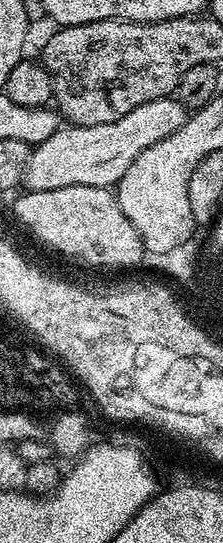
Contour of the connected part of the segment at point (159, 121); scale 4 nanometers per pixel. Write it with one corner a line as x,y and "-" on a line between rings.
175,97
162,98
161,100
149,100
149,104
141,104
141,108
133,108
121,116
121,120
113,120
113,124
93,124
92,126
72,126
70,124
60,125
49,140
34,147
27,161
27,172
25,175
25,186
27,190
56,190
57,188
69,188
70,186
105,186
114,187
125,176
129,164
149,148
149,144
157,144
157,140
165,140
189,117
189,111

